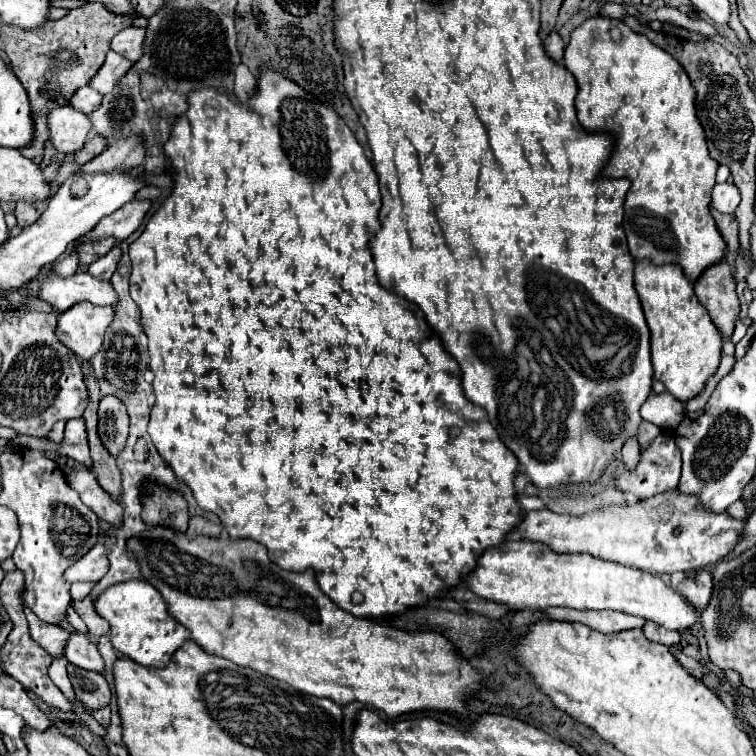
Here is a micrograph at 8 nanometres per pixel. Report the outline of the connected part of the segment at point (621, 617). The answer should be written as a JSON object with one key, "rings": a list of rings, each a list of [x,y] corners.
{"rings":[[[545,608],[543,614],[555,620],[565,620],[565,622],[581,622],[589,624],[591,628],[611,634],[611,632],[621,632],[629,628],[643,628],[645,620],[639,616],[627,616],[625,612],[595,612],[595,610],[571,610],[571,608]]]}

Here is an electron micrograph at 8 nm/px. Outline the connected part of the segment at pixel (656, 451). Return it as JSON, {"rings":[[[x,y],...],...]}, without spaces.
{"rings":[[[661,434],[641,452],[639,466],[629,472],[619,468],[617,488],[637,498],[649,498],[659,492],[675,490],[681,478],[681,452],[671,434]]]}

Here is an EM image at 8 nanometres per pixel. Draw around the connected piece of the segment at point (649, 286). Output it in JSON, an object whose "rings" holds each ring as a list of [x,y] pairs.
{"rings":[[[639,260],[635,266],[635,290],[641,298],[651,330],[651,360],[655,380],[665,382],[667,392],[681,402],[695,398],[703,390],[705,382],[717,372],[723,336],[719,336],[715,322],[711,316],[707,316],[707,308],[695,300],[691,280],[687,280],[677,264],[657,266],[651,264],[651,260]]]}

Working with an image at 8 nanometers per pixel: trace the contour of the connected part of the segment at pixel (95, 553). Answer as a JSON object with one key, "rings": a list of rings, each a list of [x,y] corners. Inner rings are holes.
{"rings":[[[95,544],[83,558],[79,558],[71,568],[65,570],[65,578],[75,582],[97,582],[101,580],[109,570],[109,560],[103,544]]]}

